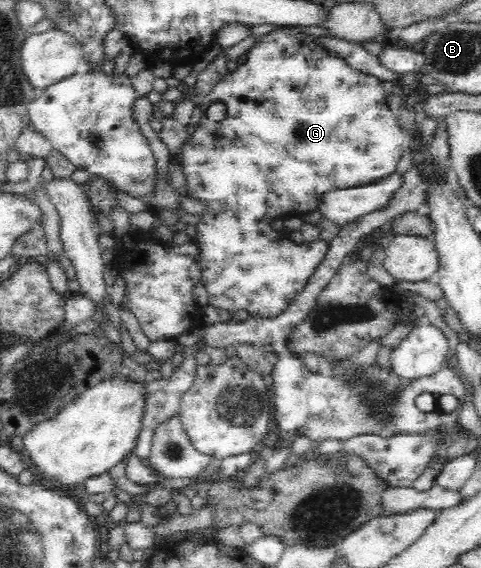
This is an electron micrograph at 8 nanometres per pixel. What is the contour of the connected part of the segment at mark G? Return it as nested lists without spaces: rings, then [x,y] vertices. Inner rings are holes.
[[[285,27],[275,29],[272,33],[261,36],[240,59],[238,67],[228,72],[219,83],[216,83],[203,99],[202,113],[197,128],[182,143],[180,152],[171,156],[171,163],[178,162],[180,173],[184,175],[186,195],[191,199],[205,203],[205,212],[200,214],[195,224],[197,226],[196,238],[192,241],[197,245],[199,257],[198,265],[202,268],[202,285],[208,294],[208,301],[214,308],[221,308],[227,313],[237,314],[238,311],[250,313],[249,319],[267,320],[277,318],[300,295],[317,271],[323,259],[327,256],[329,243],[322,240],[304,242],[295,245],[287,236],[278,235],[271,227],[273,220],[290,216],[299,216],[301,213],[319,211],[323,195],[335,189],[363,186],[380,180],[383,176],[391,175],[396,171],[396,165],[403,155],[403,147],[408,144],[408,138],[395,119],[387,99],[388,93],[383,89],[381,80],[374,75],[361,72],[351,67],[339,54],[331,52],[325,44],[319,44],[318,39],[307,35],[301,29]],[[214,102],[225,105],[225,116],[220,121],[211,121],[205,115],[206,107]]]

